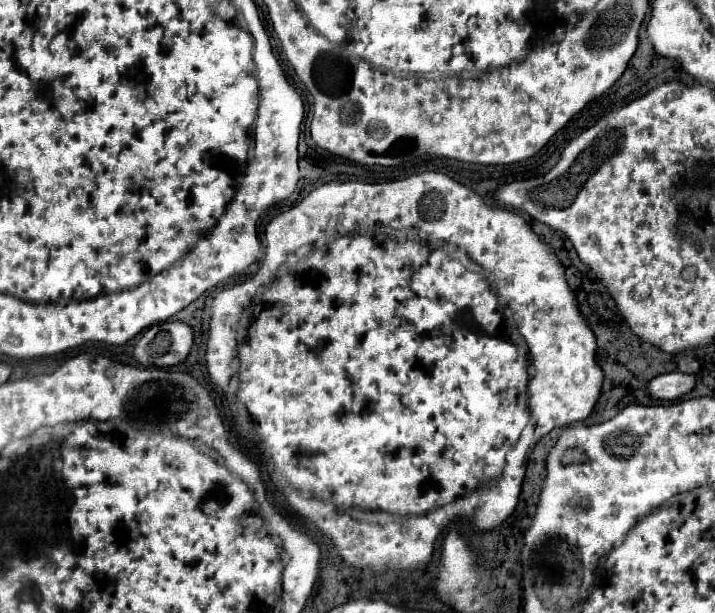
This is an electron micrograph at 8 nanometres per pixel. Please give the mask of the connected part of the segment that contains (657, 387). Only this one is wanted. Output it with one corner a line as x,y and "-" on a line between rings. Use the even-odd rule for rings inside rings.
667,373
659,375
653,381
647,383
647,393
653,399
665,399
665,401
675,401
683,395
687,395
697,383
695,375
687,373

